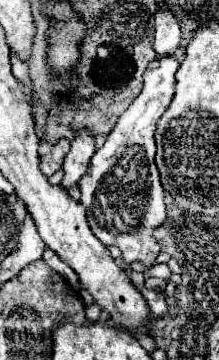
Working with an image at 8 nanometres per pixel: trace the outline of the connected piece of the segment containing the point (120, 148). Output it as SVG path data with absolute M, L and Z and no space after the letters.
M177 54L155 58L143 78L145 86L139 98L121 114L105 144L93 154L87 174L79 180L81 204L85 206L87 222L93 234L105 246L117 246L127 264L141 262L153 266L161 246L153 238L153 230L165 220L165 196L155 166L155 126L171 104L175 92L175 72L179 68Z

